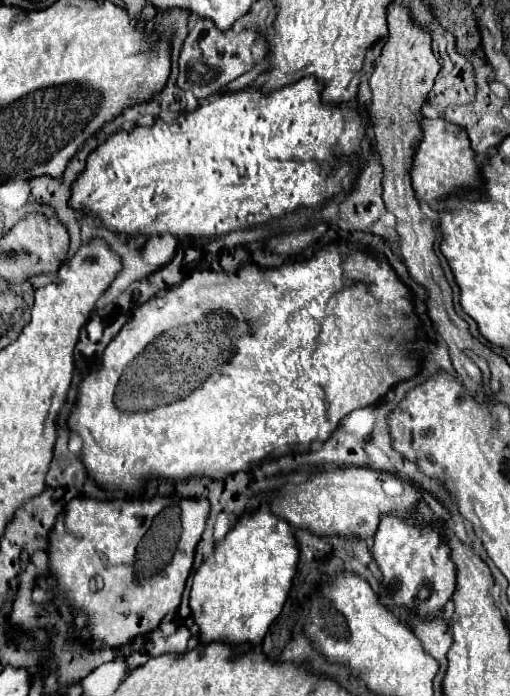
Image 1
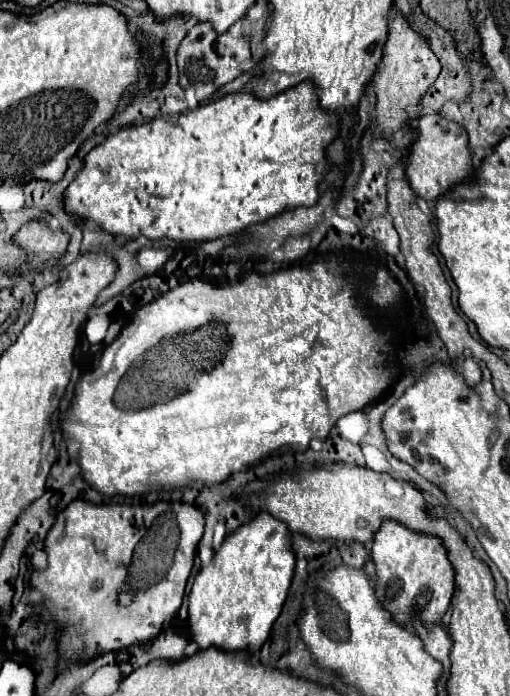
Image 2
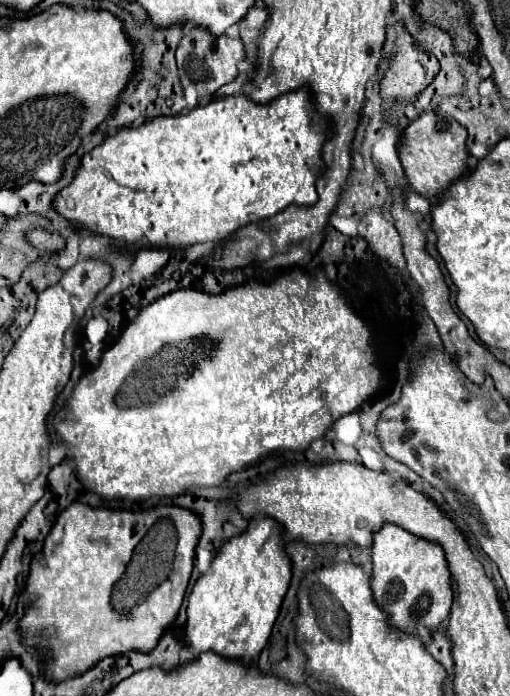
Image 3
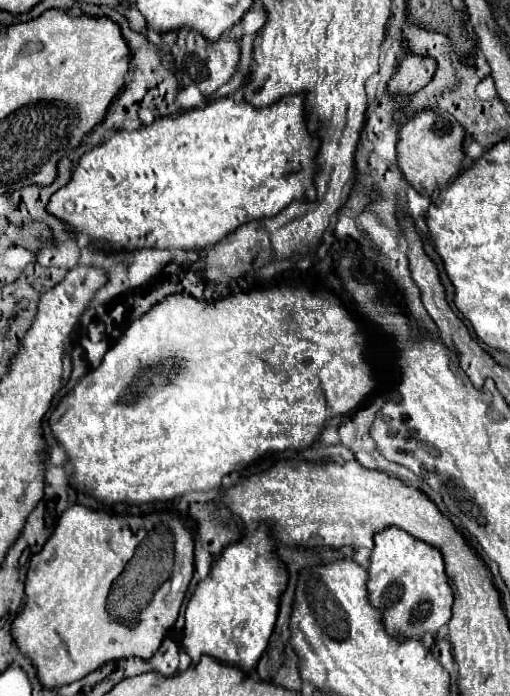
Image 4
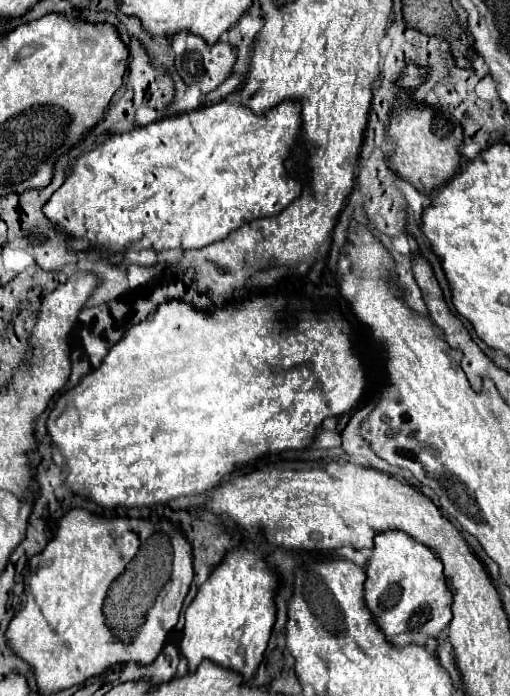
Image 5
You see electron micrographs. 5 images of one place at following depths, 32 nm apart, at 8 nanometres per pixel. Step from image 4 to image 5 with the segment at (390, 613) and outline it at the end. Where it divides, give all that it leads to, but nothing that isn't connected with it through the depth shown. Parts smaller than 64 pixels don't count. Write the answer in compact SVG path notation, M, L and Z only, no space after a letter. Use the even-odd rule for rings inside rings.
M400 530L376 534L372 558L366 568L364 584L366 606L378 628L386 634L392 646L426 646L430 638L440 640L442 630L450 624L452 594L446 588L442 562L420 542Z

